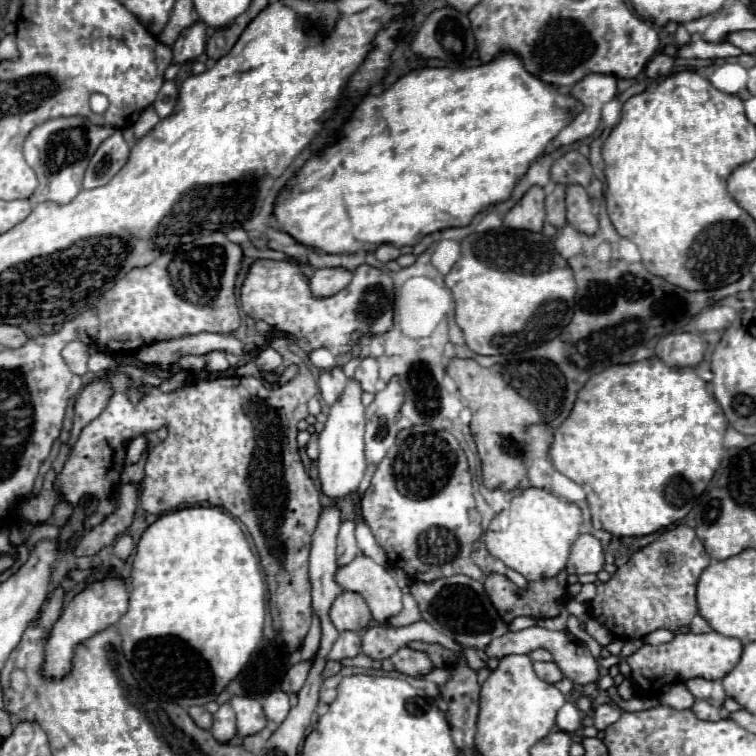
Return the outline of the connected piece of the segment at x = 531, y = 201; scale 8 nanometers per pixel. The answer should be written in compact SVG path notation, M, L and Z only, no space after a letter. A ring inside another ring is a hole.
M533 186L503 218L503 226L513 230L531 230L541 232L545 224L545 208L543 208L545 192L539 186Z

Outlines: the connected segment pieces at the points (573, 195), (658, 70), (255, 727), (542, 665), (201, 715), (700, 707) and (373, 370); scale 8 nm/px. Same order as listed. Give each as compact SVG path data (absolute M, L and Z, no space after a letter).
M567 186L567 224L587 236L593 236L599 228L599 222L591 212L589 194L583 186Z
M657 54L655 58L651 58L651 62L647 64L647 76L649 78L665 78L671 74L673 70L673 64L675 64L675 58L673 56L667 56L667 54Z
M233 696L229 700L237 714L237 732L239 736L249 736L257 734L265 728L265 714L263 714L263 704L259 698L253 696Z
M533 662L533 668L535 668L535 674L549 684L563 678L563 674L561 674L561 670L557 668L555 662Z
M191 706L189 708L189 716L193 718L193 722L203 728L203 730L209 730L211 724L213 724L213 716L203 708L203 706Z
M697 700L695 704L693 704L693 708L691 708L693 712L695 712L695 716L697 718L701 718L701 720L721 720L721 714L719 714L719 708L715 708L715 706L711 706L709 702L705 702L705 700Z
M363 358L359 368L355 370L355 380L361 382L361 388L365 392L377 392L379 382L379 364L375 358Z

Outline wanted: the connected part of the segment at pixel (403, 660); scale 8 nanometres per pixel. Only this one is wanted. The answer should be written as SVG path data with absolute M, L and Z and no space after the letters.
M401 648L391 656L391 662L397 672L409 674L409 676L423 676L427 674L433 664L425 652L417 652L411 648Z

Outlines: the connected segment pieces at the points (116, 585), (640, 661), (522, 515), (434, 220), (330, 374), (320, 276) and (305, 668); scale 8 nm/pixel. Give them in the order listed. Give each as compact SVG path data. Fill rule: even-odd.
M111 570L105 580L89 584L83 592L79 592L69 606L63 610L61 618L55 622L47 644L45 644L45 662L41 668L41 676L45 678L65 678L71 672L73 666L73 656L75 656L75 646L83 644L87 638L115 626L119 618L127 612L127 602L129 602L129 588L125 586L125 580Z
M719 632L709 634L677 634L667 644L643 644L635 654L627 658L631 666L631 678L641 688L641 694L659 694L661 688L667 684L687 682L691 678L707 678L707 680L721 680L725 674L729 674L735 664L739 662L743 652L743 644L737 638L723 636Z
M527 488L511 500L511 506L499 512L487 532L483 534L483 542L491 556L505 562L507 568L523 574L527 580L551 578L565 568L569 550L579 536L581 528L581 510L565 502L563 498L541 490Z
M501 50L491 62L475 66L475 68L423 68L413 70L399 78L391 88L387 88L378 96L368 95L353 112L349 122L341 126L339 142L323 150L323 154L317 154L309 158L303 168L287 182L287 186L279 192L279 198L275 202L275 218L279 222L279 228L287 234L291 234L299 244L305 246L317 246L323 252L329 254L343 254L343 252L357 252L357 250L375 250L381 244L391 246L413 246L417 244L425 234L433 234L437 230L445 228L457 228L467 226L475 214L483 212L487 206L509 200L511 192L515 190L519 178L529 170L529 166L541 156L541 152L547 148L547 144L553 142L553 138L571 122L575 114L583 110L583 104L573 98L567 92L561 92L557 86L551 86L549 82L543 82L541 78L535 78L535 74L523 70L523 60L515 50Z
M335 366L335 368L331 368L331 370L323 370L323 372L319 374L319 388L321 388L323 400L325 400L327 404L333 404L333 402L339 398L339 394L343 392L345 382L347 382L347 376L345 376L343 368Z
M319 268L309 278L309 288L315 298L327 298L337 294L351 282L351 272L345 268Z
M313 658L311 660L299 660L297 664L293 664L287 670L287 674L285 674L283 682L281 682L281 690L287 692L287 694L299 692L301 686L305 684L305 680L307 680L307 674L311 670L311 662L313 662Z

